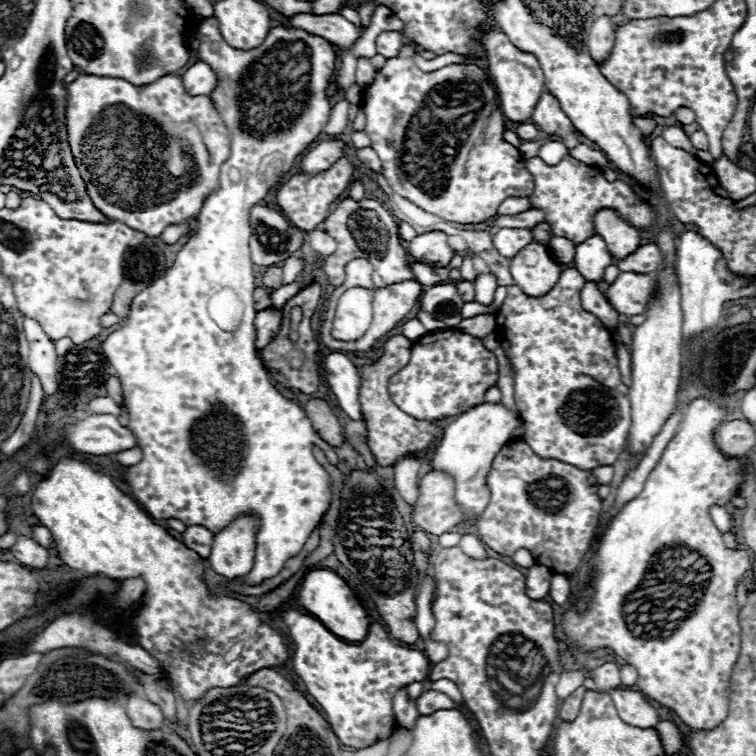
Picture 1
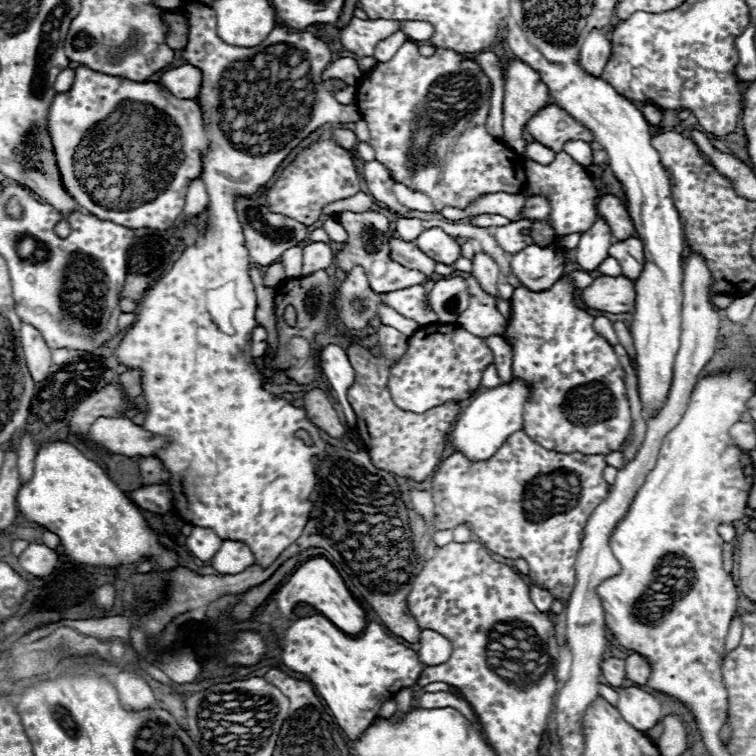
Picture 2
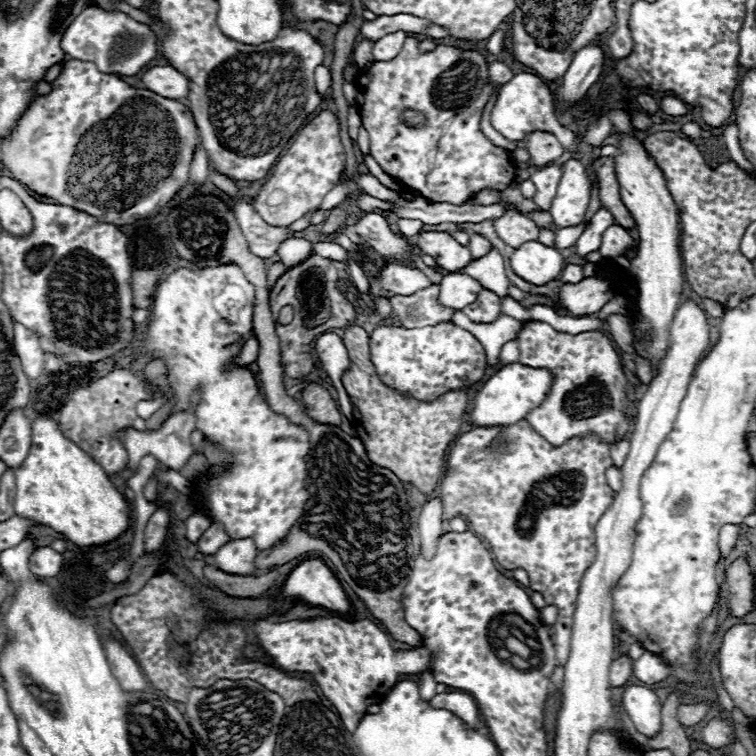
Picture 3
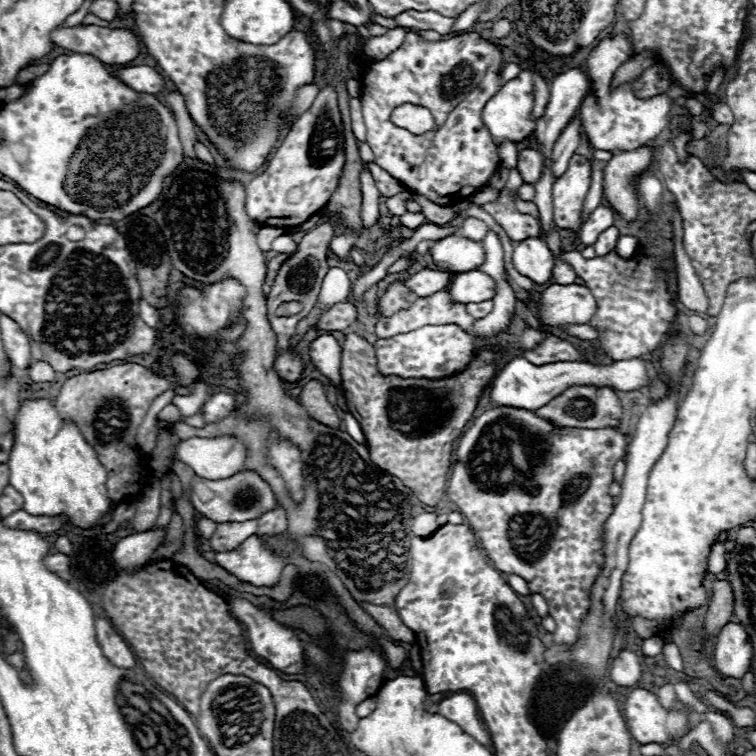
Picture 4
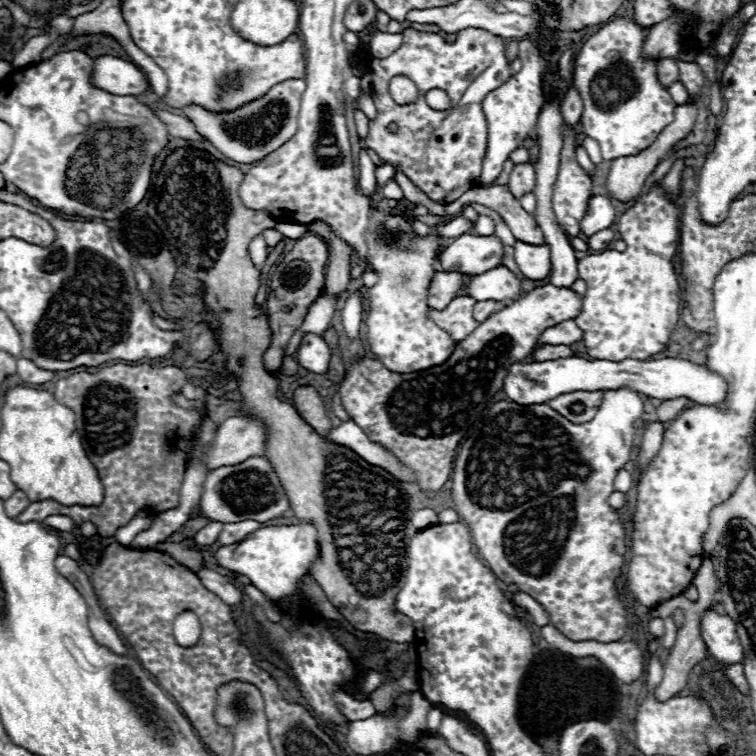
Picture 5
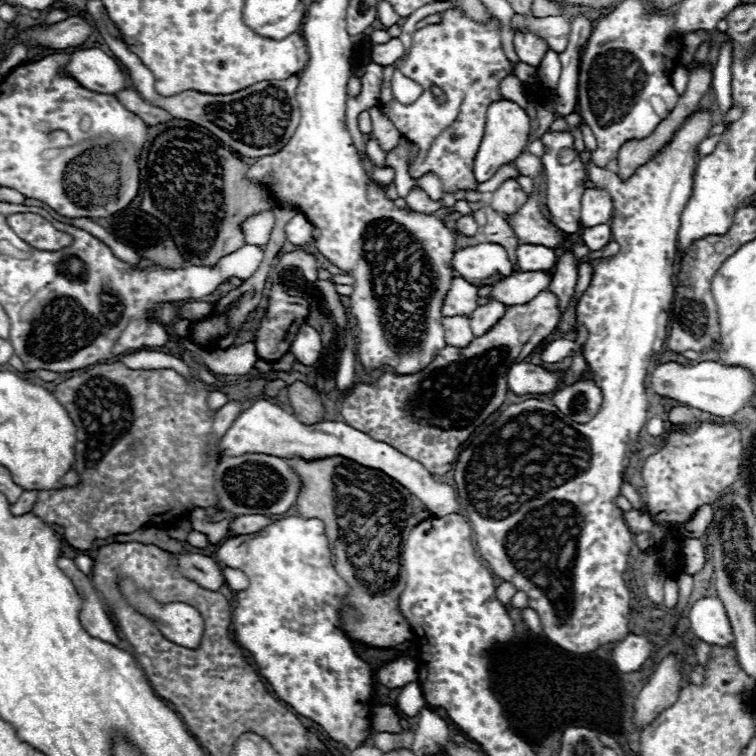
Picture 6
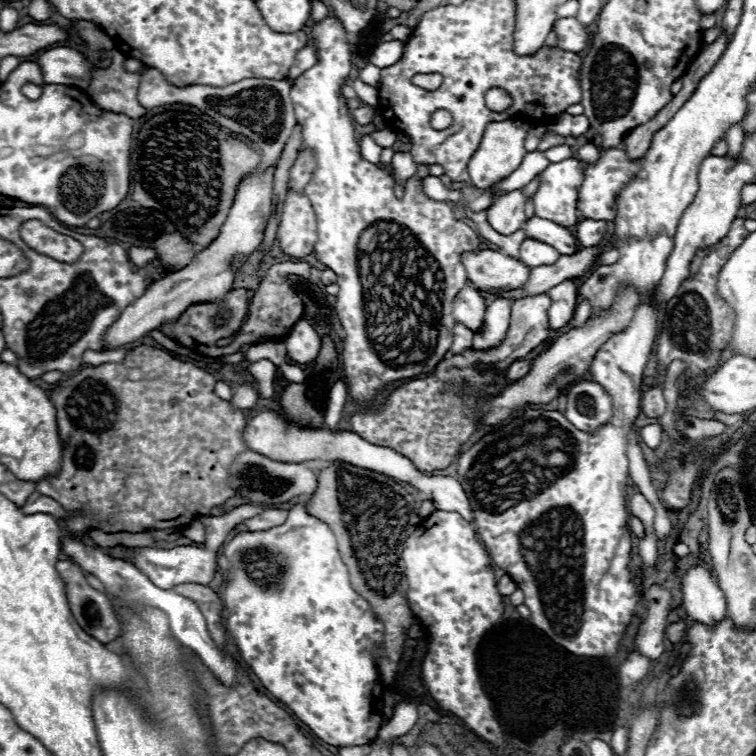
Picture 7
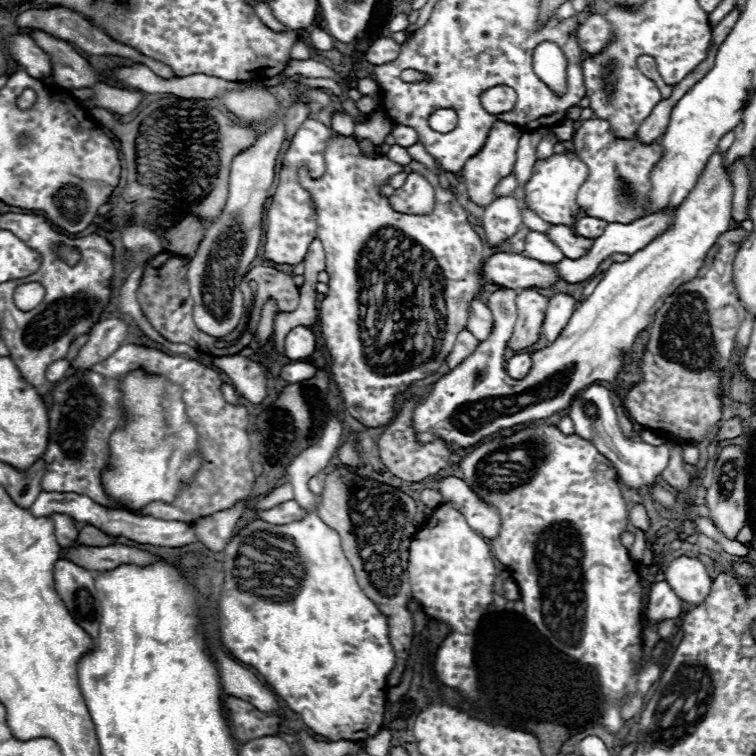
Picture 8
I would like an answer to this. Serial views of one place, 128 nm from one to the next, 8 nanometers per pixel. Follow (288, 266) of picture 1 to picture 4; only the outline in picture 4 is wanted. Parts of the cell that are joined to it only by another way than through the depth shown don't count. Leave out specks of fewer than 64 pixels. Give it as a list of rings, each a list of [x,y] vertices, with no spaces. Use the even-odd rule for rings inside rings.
[[[290,234],[278,236],[278,238],[274,240],[274,244],[272,244],[272,250],[274,250],[274,252],[284,252],[284,254],[288,254],[288,256],[292,256],[292,254],[296,252],[296,248],[298,248],[298,244],[290,238]]]

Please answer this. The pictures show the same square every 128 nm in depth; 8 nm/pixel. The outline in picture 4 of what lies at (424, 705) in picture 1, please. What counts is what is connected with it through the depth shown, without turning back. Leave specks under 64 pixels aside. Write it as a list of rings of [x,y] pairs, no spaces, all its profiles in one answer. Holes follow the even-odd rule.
[[[458,692],[458,694],[452,694],[450,698],[444,698],[438,704],[438,712],[442,716],[446,716],[448,720],[454,720],[466,734],[474,736],[480,744],[486,744],[486,748],[490,748],[492,740],[490,740],[488,732],[482,726],[476,702],[470,694]]]

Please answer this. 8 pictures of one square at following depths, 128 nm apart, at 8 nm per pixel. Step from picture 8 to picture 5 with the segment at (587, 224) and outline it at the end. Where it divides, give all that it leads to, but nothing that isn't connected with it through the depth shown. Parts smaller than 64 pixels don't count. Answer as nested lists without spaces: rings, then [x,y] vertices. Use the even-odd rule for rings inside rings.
[[[606,228],[602,232],[596,232],[594,236],[588,238],[588,246],[592,250],[604,250],[612,240],[616,240],[616,232],[612,228]]]

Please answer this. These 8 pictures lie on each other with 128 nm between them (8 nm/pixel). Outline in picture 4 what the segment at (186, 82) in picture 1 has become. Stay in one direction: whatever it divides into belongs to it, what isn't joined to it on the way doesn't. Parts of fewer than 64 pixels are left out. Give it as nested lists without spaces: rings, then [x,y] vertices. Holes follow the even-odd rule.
[[[122,66],[114,72],[114,76],[134,92],[160,94],[166,90],[164,76],[150,66]]]

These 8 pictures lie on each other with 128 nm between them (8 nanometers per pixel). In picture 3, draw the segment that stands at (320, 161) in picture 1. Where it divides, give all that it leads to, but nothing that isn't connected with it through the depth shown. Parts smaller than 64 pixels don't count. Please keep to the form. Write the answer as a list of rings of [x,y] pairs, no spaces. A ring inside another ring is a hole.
[[[352,104],[352,106],[350,106],[350,116],[348,116],[348,132],[350,132],[350,138],[354,138],[354,140],[356,140],[360,126],[362,126],[360,112],[358,112],[358,108]]]

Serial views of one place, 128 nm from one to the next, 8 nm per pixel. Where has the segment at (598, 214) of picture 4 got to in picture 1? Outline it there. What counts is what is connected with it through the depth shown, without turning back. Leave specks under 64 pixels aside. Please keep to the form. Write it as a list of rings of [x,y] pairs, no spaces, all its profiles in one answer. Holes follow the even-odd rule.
[[[598,234],[576,246],[574,266],[586,280],[600,282],[604,278],[604,268],[610,264],[614,264],[614,258]]]

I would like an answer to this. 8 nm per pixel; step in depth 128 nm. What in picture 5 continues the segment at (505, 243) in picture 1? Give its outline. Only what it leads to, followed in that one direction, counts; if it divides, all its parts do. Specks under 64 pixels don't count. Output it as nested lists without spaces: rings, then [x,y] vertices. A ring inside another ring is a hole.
[[[506,186],[472,188],[470,192],[464,192],[458,200],[450,204],[442,202],[442,206],[446,214],[458,214],[462,206],[472,204],[472,202],[478,202],[482,206],[496,210],[502,216],[502,220],[508,224],[508,228],[512,230],[516,240],[522,240],[526,244],[546,244],[536,218],[520,206],[520,202],[508,192]]]

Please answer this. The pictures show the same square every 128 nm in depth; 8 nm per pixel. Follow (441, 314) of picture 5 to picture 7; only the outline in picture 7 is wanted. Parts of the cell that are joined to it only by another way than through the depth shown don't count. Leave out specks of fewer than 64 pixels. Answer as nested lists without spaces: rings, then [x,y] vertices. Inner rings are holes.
[[[456,324],[454,326],[454,342],[452,342],[452,354],[460,354],[462,350],[466,350],[466,348],[470,348],[472,346],[472,338],[474,338],[474,334],[466,328],[466,326],[462,326],[462,324]]]

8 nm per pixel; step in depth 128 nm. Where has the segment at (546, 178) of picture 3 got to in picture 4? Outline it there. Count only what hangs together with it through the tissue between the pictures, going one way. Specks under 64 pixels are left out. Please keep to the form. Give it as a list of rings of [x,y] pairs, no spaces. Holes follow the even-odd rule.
[[[574,116],[572,122],[564,128],[562,136],[558,138],[556,146],[554,146],[554,154],[552,154],[552,172],[556,178],[560,178],[566,168],[568,168],[568,162],[570,158],[576,154],[576,148],[580,146],[582,142],[582,124],[580,120]]]

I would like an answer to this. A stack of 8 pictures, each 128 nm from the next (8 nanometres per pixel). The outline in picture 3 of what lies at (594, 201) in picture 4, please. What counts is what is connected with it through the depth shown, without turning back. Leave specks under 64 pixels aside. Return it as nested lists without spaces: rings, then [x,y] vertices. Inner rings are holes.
[[[578,224],[578,226],[574,226],[574,228],[558,228],[558,230],[554,232],[554,236],[556,236],[556,246],[558,246],[560,250],[574,246],[576,240],[578,240],[578,236],[580,236],[582,232],[584,232],[584,224]]]

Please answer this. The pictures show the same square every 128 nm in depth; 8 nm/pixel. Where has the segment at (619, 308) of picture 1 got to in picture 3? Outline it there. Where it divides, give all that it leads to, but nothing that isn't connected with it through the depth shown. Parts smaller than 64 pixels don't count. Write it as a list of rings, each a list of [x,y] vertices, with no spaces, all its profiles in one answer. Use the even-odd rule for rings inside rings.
[[[584,278],[578,284],[564,284],[558,292],[558,304],[572,316],[596,314],[616,294],[608,282],[598,278]]]

